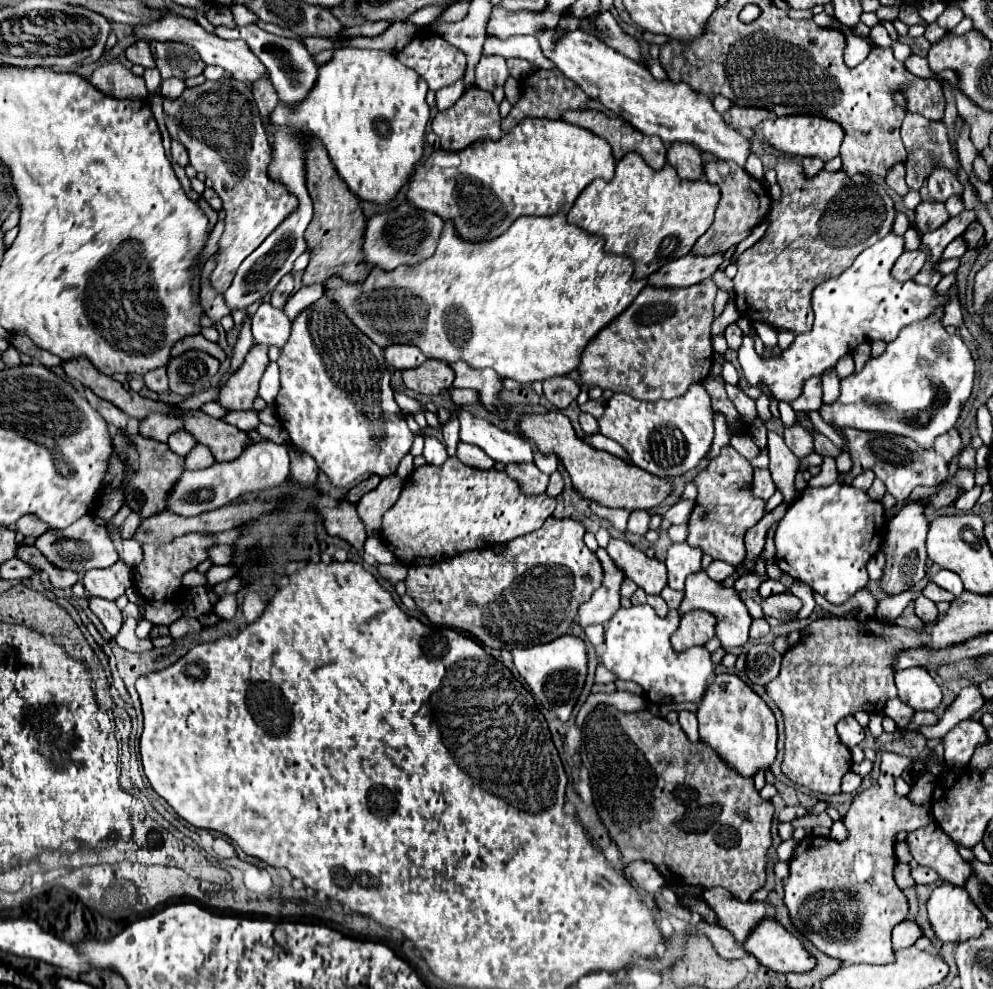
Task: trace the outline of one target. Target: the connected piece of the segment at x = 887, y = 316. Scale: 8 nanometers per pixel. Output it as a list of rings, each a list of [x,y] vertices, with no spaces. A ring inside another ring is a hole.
[[[889,234],[865,248],[855,262],[835,278],[821,282],[811,294],[811,306],[815,312],[813,328],[809,334],[795,336],[793,344],[781,352],[781,356],[759,358],[754,349],[754,335],[745,335],[739,348],[739,362],[743,374],[751,386],[765,386],[775,400],[795,400],[803,392],[803,382],[811,376],[821,376],[825,370],[835,368],[837,360],[851,354],[861,342],[883,340],[891,342],[899,332],[919,320],[929,318],[937,308],[943,306],[941,324],[954,326],[965,339],[970,332],[963,322],[959,294],[949,296],[949,292],[939,294],[930,286],[908,280],[904,284],[891,276],[895,260],[903,254],[903,236]]]

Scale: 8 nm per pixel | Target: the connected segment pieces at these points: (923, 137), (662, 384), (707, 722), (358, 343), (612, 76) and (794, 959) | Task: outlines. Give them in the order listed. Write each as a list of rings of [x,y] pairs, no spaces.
[[[909,114],[909,116],[905,116],[903,126],[901,126],[901,140],[903,140],[905,150],[907,150],[905,168],[907,168],[907,184],[909,184],[911,190],[919,190],[923,186],[923,182],[931,176],[935,166],[947,166],[947,170],[957,174],[957,178],[961,182],[967,180],[967,174],[961,168],[961,162],[957,160],[957,156],[951,148],[947,128],[945,128],[943,122],[931,122],[931,120],[925,120],[919,114]]]
[[[703,280],[693,288],[645,286],[633,304],[621,316],[617,316],[617,320],[605,326],[585,348],[579,368],[585,386],[597,384],[603,390],[609,388],[613,392],[627,392],[637,400],[661,400],[681,396],[691,384],[703,382],[713,366],[711,324],[715,294],[717,286],[713,280]]]
[[[717,674],[699,704],[699,736],[705,740],[719,756],[741,776],[753,776],[759,768],[767,770],[775,760],[775,742],[777,742],[777,726],[775,716],[769,706],[757,696],[739,676],[735,674]]]
[[[327,296],[307,306],[293,320],[291,336],[281,350],[277,364],[281,368],[281,392],[275,400],[279,422],[289,432],[291,444],[311,454],[319,470],[323,470],[335,486],[351,486],[371,474],[385,478],[397,472],[401,458],[411,450],[415,434],[409,430],[397,402],[393,400],[383,350],[357,330],[341,306]]]
[[[555,30],[537,34],[543,54],[553,60],[555,66],[569,76],[569,80],[579,84],[589,98],[597,98],[605,108],[625,118],[639,132],[657,134],[665,144],[689,142],[705,154],[711,154],[719,160],[733,160],[741,168],[745,166],[751,154],[751,140],[725,124],[723,116],[713,108],[713,100],[709,96],[695,92],[685,82],[673,84],[671,80],[655,80],[639,62],[629,60],[583,30],[569,32],[557,42],[555,38]]]
[[[763,920],[749,940],[743,944],[763,966],[775,972],[809,972],[815,968],[815,958],[803,948],[799,938],[785,930],[779,922]]]

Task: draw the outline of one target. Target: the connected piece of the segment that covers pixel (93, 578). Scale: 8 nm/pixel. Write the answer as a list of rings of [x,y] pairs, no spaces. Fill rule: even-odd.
[[[121,560],[105,570],[87,570],[83,586],[89,596],[117,600],[127,588],[133,586],[133,570]]]

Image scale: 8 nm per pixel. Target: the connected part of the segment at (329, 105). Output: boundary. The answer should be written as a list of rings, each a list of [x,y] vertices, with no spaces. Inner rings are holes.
[[[339,48],[335,50],[333,58],[325,66],[321,66],[319,80],[313,92],[309,92],[309,96],[305,98],[305,102],[297,104],[295,108],[285,108],[285,104],[277,104],[269,114],[269,120],[273,126],[301,124],[311,128],[311,132],[327,148],[335,170],[349,186],[349,190],[359,200],[387,204],[407,184],[415,164],[423,158],[425,128],[431,118],[425,94],[427,94],[425,80],[421,80],[421,76],[417,76],[417,72],[413,72],[411,68],[405,68],[393,54]]]

